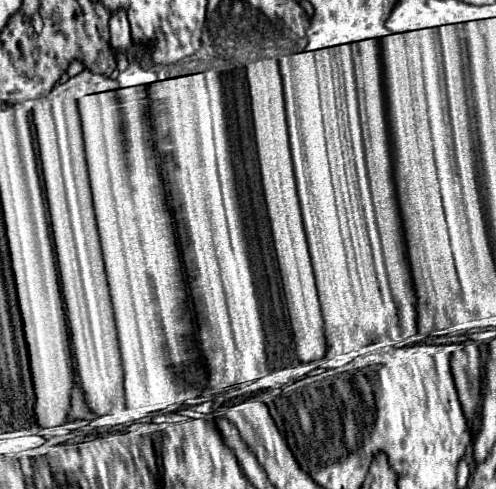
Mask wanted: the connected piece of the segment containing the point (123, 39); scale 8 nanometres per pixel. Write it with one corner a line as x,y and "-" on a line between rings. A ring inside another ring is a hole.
124,10
110,16
110,46
116,52
126,52
130,46
130,26

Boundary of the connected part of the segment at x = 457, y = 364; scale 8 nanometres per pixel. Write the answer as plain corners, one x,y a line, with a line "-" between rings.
476,342
462,344
450,358
458,400
462,404
462,412
468,426
472,424
472,418
480,404
480,356
478,350
472,352
470,356
470,348
472,350
478,348
478,344

